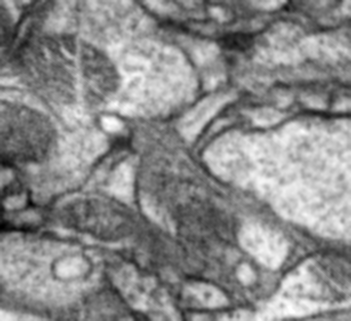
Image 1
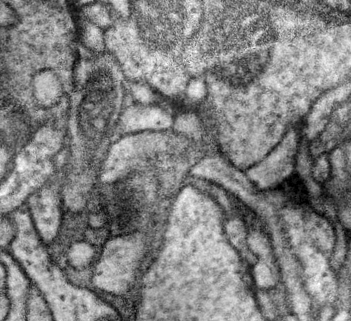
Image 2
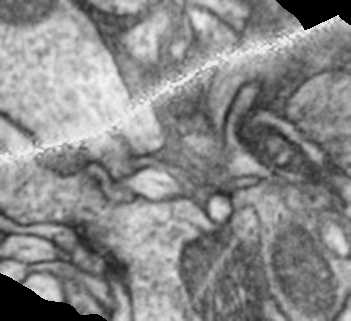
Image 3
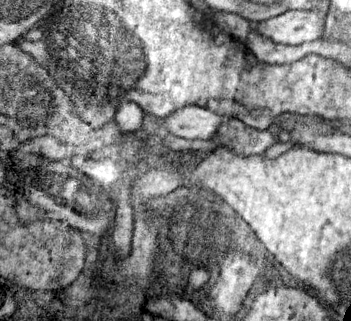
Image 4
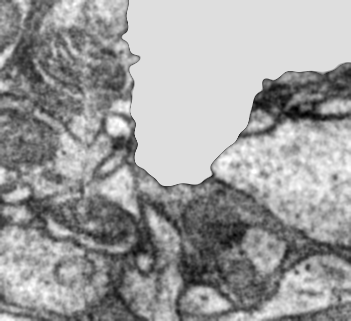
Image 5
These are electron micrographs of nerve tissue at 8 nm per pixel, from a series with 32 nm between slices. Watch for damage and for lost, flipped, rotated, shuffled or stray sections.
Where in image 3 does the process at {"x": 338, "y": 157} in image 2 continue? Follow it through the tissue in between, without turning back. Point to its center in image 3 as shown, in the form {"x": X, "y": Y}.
{"x": 81, "y": 302}

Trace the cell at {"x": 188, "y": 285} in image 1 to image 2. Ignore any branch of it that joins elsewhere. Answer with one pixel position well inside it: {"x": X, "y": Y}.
{"x": 44, "y": 207}

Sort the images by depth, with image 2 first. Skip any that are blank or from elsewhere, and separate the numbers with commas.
2, 1, 5, 3, 4

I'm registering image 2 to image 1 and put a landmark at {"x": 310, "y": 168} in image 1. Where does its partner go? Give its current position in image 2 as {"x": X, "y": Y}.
{"x": 197, "y": 287}

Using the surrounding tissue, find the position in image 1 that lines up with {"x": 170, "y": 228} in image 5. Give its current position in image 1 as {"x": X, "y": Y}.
{"x": 167, "y": 222}

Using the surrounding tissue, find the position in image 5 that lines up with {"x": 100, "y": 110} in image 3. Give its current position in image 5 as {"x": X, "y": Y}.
{"x": 270, "y": 169}

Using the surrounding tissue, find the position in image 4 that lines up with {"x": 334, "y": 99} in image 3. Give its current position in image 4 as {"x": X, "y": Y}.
{"x": 45, "y": 260}

